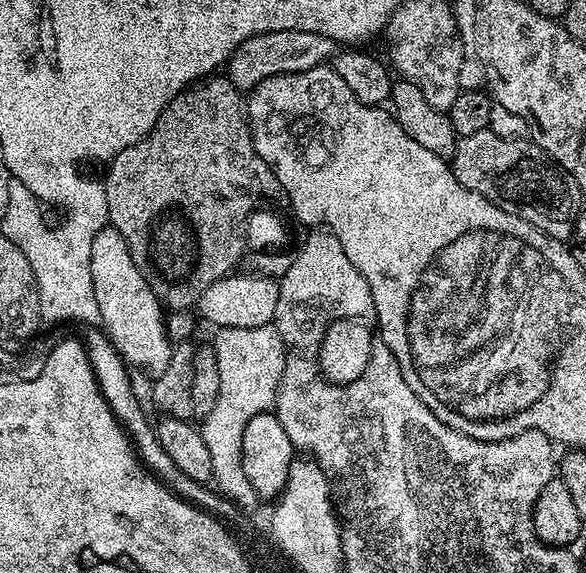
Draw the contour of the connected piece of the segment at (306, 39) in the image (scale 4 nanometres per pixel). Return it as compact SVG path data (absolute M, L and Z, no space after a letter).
M268 31L244 39L230 53L224 66L225 76L237 89L255 89L266 77L280 77L284 73L299 73L315 69L334 56L336 42L328 35L316 35L316 31Z

